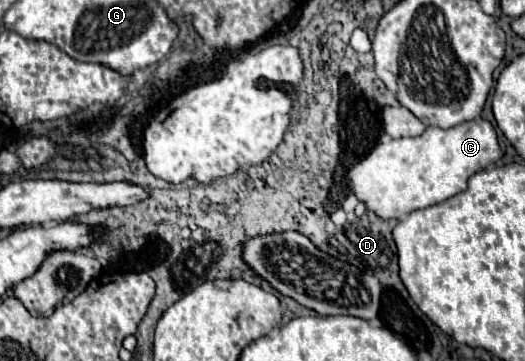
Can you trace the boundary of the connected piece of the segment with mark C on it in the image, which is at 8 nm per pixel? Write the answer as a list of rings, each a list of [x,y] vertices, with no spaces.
[[[467,121],[451,129],[427,127],[419,137],[391,139],[382,134],[373,150],[349,167],[345,179],[349,193],[367,205],[381,219],[401,219],[403,215],[447,201],[467,189],[467,179],[501,159],[495,129],[489,121]]]

